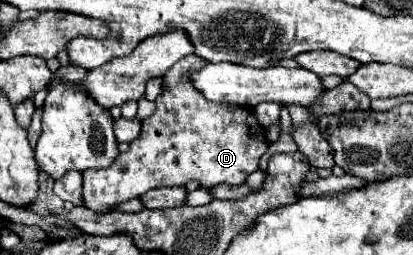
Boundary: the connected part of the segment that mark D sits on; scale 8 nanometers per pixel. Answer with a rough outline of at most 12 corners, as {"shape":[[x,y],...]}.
{"shape":[[169,91],[113,167],[85,171],[95,213],[185,185],[241,185],[269,141],[253,111]]}

